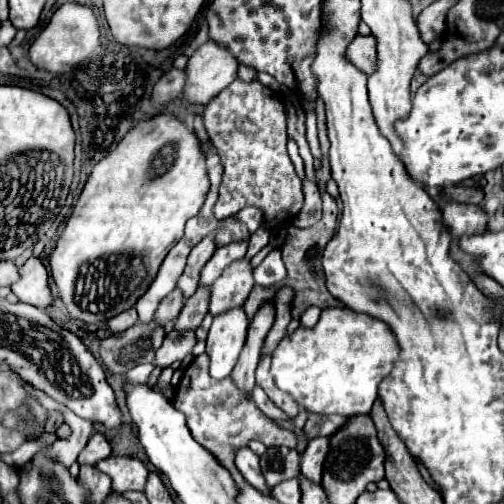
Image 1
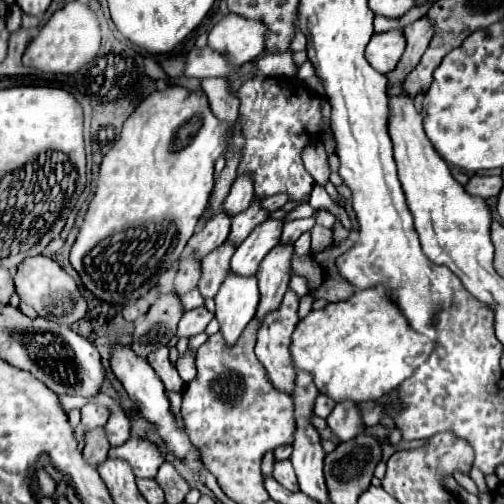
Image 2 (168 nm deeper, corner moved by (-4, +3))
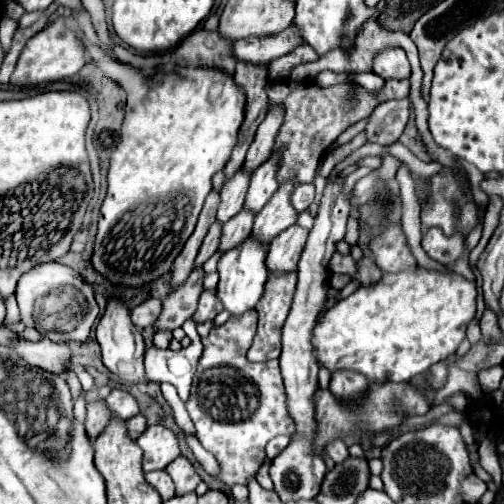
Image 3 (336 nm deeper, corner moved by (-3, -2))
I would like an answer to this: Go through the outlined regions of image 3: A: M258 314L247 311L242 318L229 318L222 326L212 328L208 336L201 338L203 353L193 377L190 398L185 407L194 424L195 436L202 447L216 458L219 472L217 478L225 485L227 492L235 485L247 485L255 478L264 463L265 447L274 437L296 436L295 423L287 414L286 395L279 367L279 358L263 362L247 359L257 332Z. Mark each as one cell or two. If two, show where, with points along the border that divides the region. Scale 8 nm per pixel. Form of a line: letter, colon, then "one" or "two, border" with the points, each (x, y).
A: one

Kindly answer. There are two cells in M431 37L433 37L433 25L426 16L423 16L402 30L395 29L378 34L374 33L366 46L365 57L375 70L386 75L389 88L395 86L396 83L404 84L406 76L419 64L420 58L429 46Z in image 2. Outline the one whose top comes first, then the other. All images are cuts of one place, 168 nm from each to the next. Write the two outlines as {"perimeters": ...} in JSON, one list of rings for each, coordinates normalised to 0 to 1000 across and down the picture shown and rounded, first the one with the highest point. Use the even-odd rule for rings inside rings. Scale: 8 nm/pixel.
{"perimeters":[[[[845,32],[823,40],[819,48],[804,52],[798,58],[802,75],[806,75],[806,93],[800,111],[784,139],[766,147],[770,173],[784,171],[786,165],[802,167],[806,151],[827,133],[833,115],[839,111],[855,73],[859,73],[859,50]]],[[[774,60],[740,67],[724,99],[726,119],[756,147],[784,139],[806,93],[806,75],[798,60]]]]}

